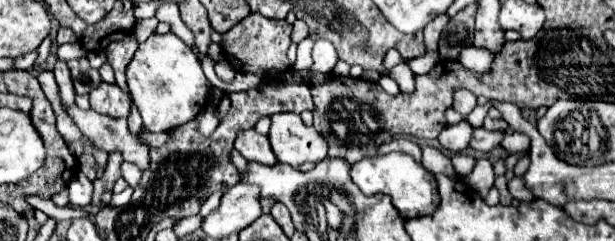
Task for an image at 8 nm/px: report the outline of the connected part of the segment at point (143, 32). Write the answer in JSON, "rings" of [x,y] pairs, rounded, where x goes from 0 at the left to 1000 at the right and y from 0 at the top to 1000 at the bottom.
{"rings":[[[254,71],[229,83],[218,129],[224,178],[237,170],[252,133],[257,95]]]}

